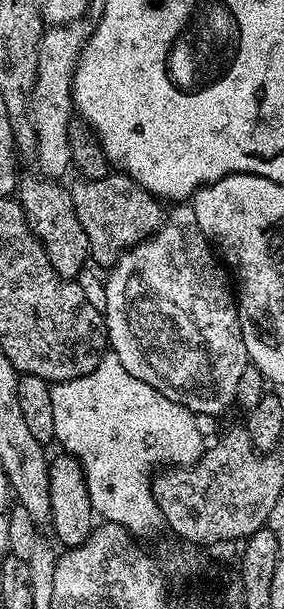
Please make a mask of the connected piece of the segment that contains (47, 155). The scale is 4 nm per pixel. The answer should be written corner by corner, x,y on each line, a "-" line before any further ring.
51,25
43,32
43,40
39,42
39,60
35,86
29,96
29,118
35,126
37,149
33,156
34,162
39,162
38,170
47,177
63,177
72,166
69,153
69,125
73,118
71,102
72,64
67,64
71,55
71,31
67,25

